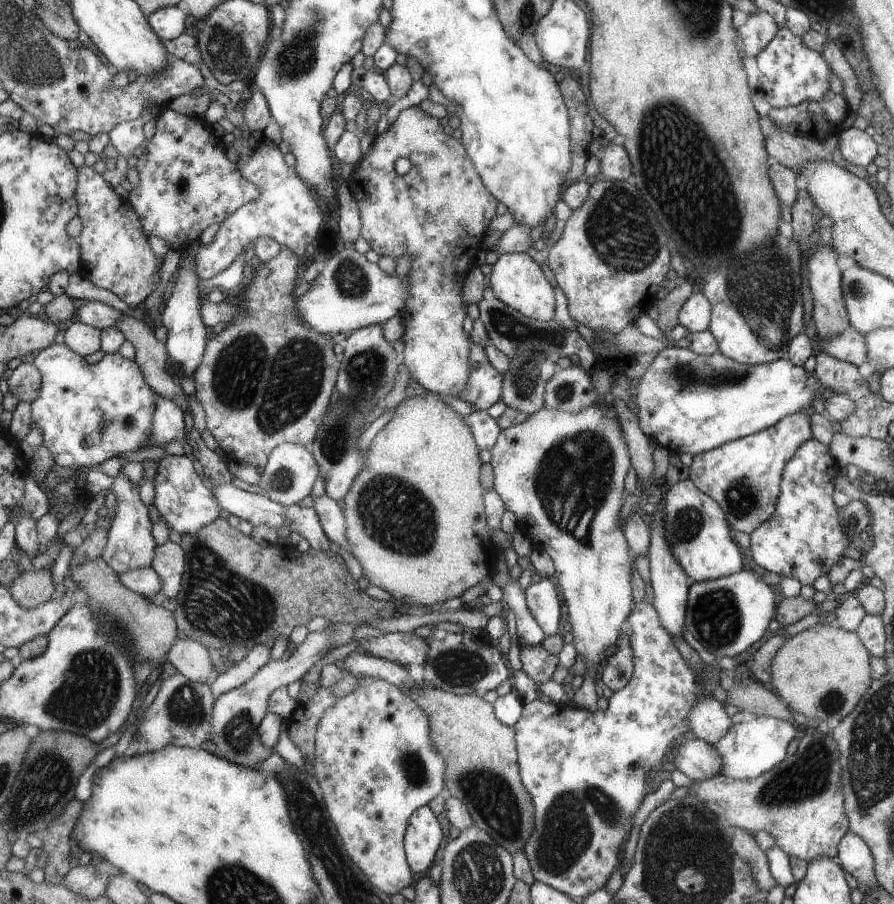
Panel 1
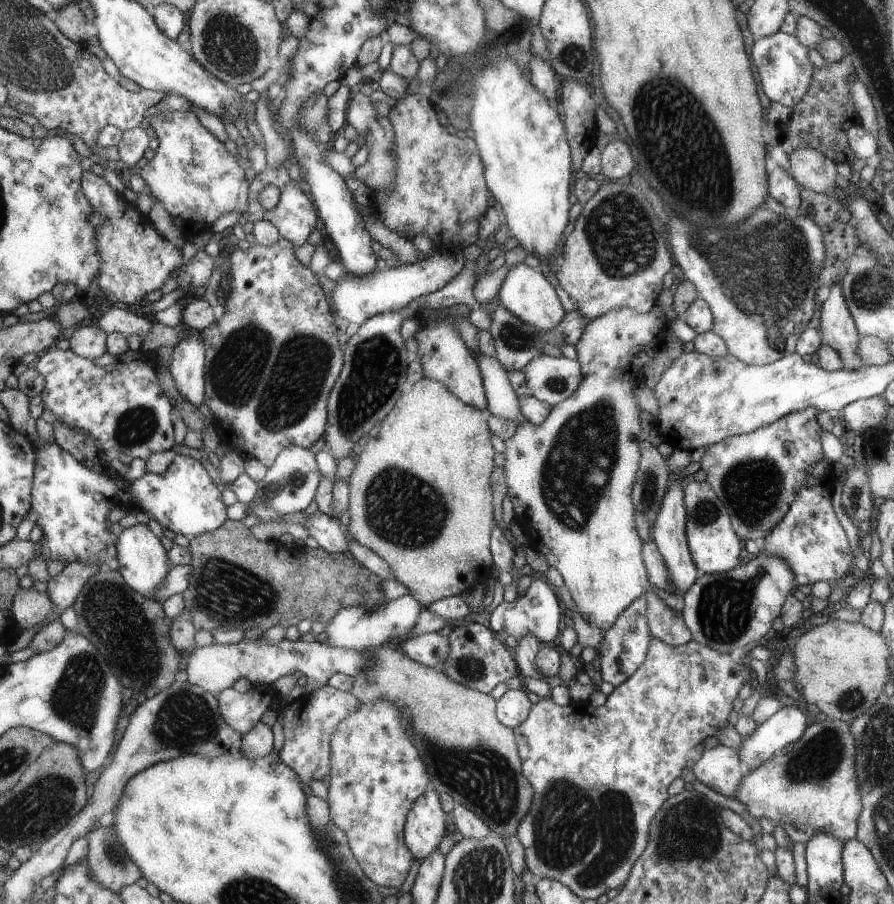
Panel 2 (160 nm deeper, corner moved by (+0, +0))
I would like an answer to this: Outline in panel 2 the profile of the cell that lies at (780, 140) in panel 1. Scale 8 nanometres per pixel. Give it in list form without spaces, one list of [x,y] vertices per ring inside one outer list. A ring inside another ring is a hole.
[[[799,149],[791,152],[789,161],[789,176],[792,176],[801,188],[835,196],[839,175],[835,171],[834,160],[829,160],[813,149]]]

